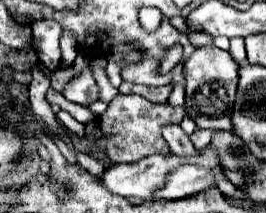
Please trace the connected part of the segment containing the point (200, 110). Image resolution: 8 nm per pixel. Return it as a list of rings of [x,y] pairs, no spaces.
[[[231,39],[229,51],[217,47],[199,47],[185,63],[187,115],[197,123],[199,129],[233,129],[231,117],[239,83],[239,63],[245,61],[245,39]]]

